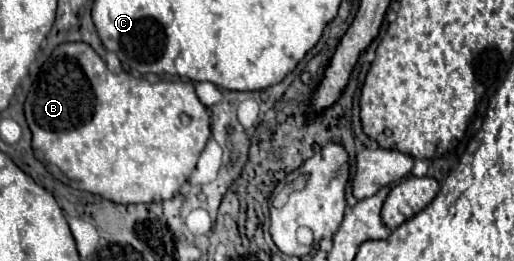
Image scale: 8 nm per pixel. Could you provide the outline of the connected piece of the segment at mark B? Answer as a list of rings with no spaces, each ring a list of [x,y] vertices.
[[[63,42],[51,52],[39,70],[23,108],[33,134],[35,154],[41,156],[43,162],[47,156],[47,164],[57,166],[73,188],[117,204],[147,204],[173,198],[181,184],[187,182],[211,136],[209,112],[199,102],[191,82],[149,82],[145,78],[133,78],[129,72],[113,74],[101,56],[85,42]]]

